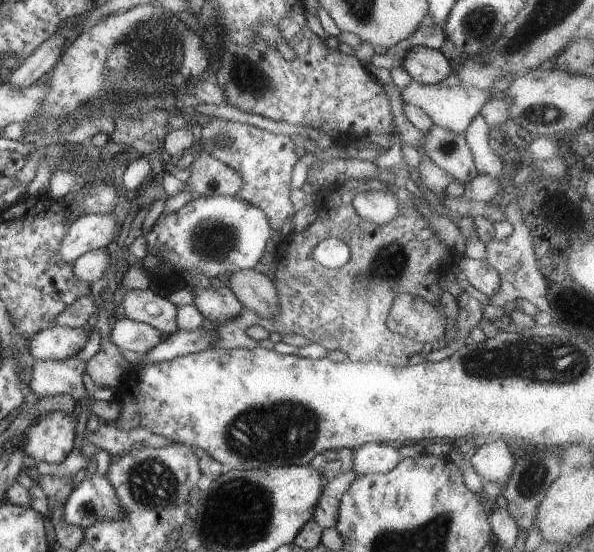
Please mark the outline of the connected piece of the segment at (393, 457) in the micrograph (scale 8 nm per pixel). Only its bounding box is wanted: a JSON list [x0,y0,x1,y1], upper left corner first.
[353,442,403,474]

